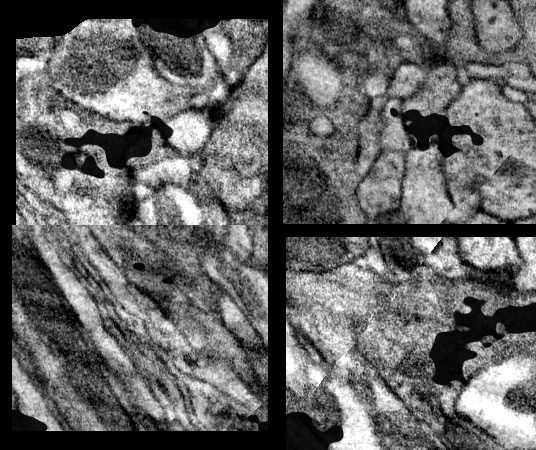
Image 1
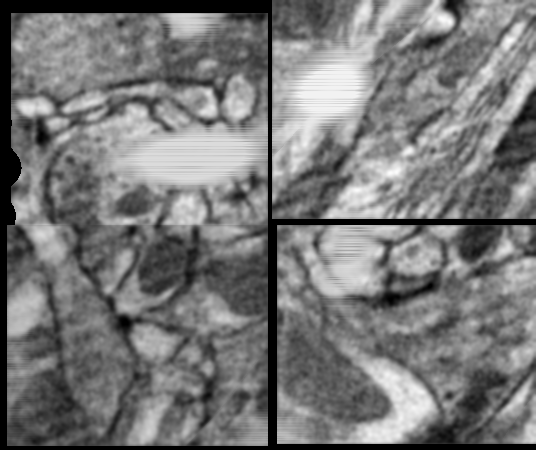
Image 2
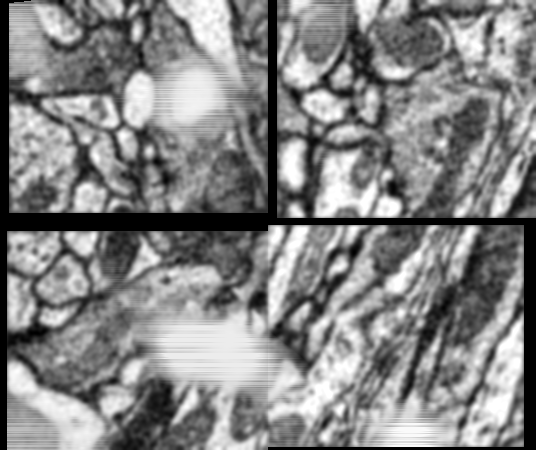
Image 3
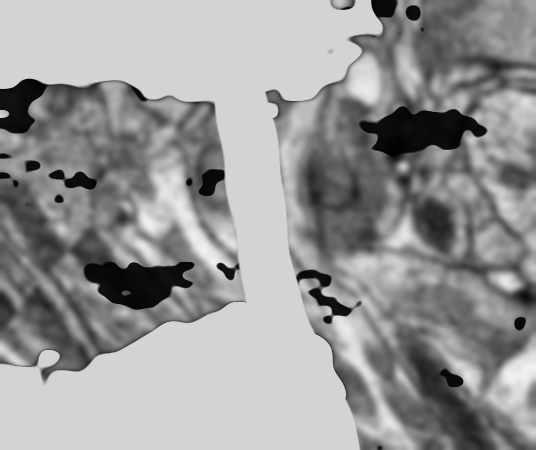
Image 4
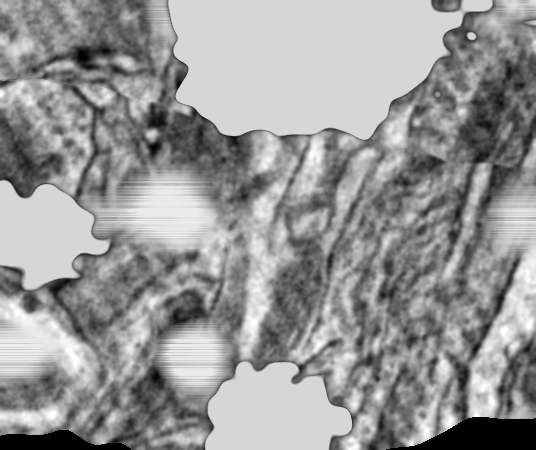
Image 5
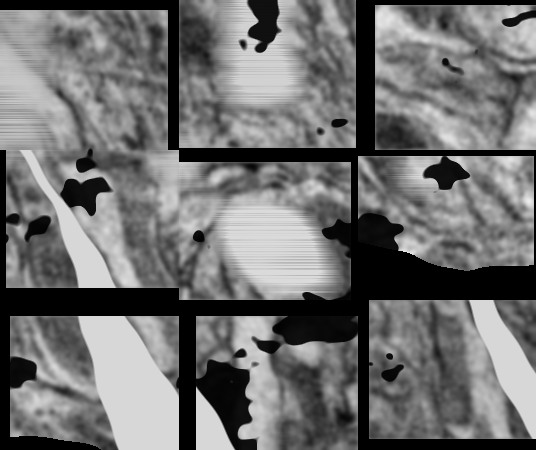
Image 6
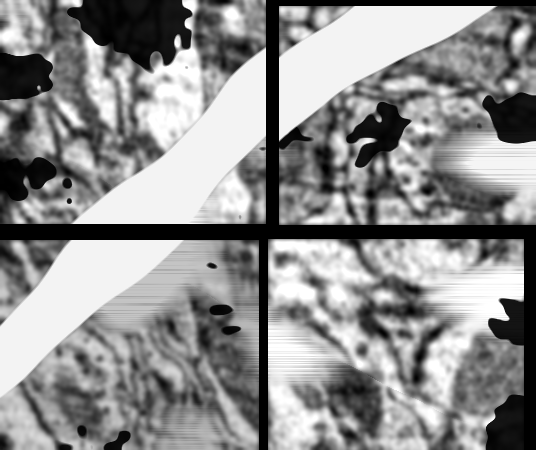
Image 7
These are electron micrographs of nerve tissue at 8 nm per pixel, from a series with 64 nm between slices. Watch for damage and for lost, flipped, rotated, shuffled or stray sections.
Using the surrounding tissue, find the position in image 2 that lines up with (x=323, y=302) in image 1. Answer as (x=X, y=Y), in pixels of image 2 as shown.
(x=281, y=69)

